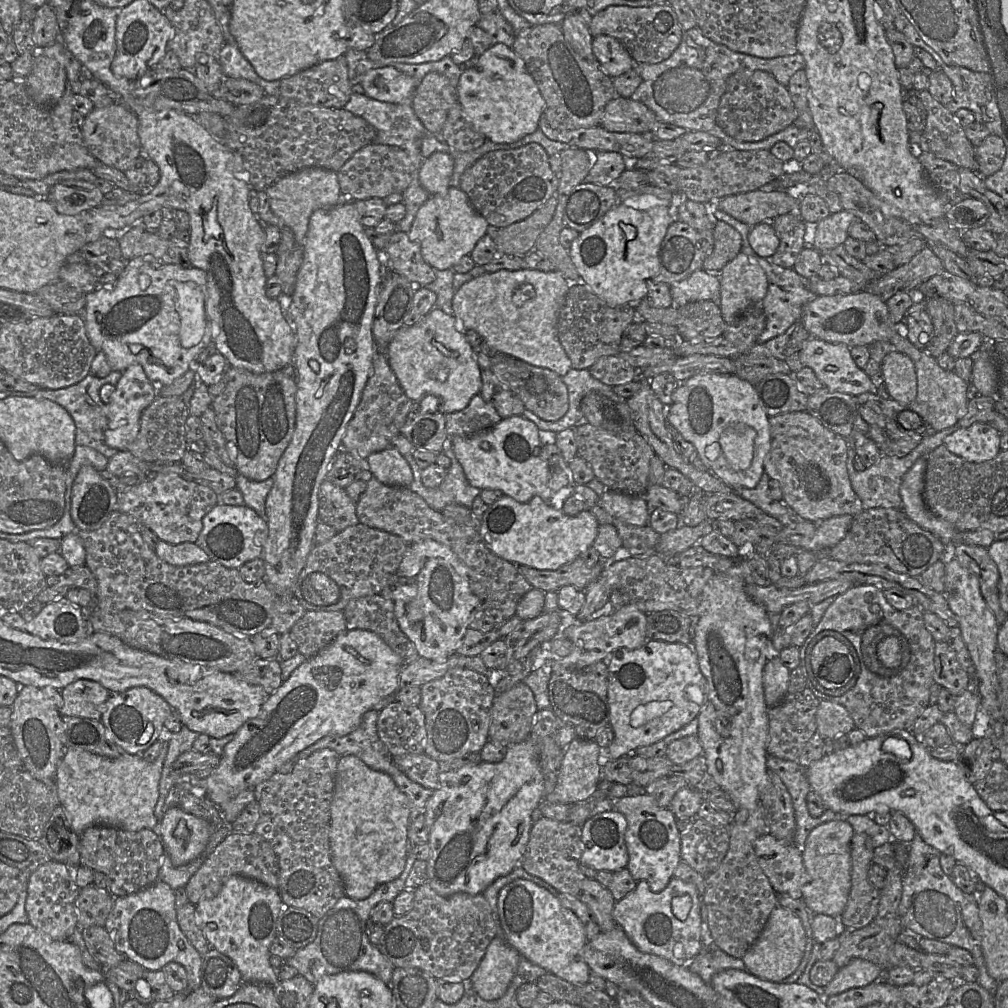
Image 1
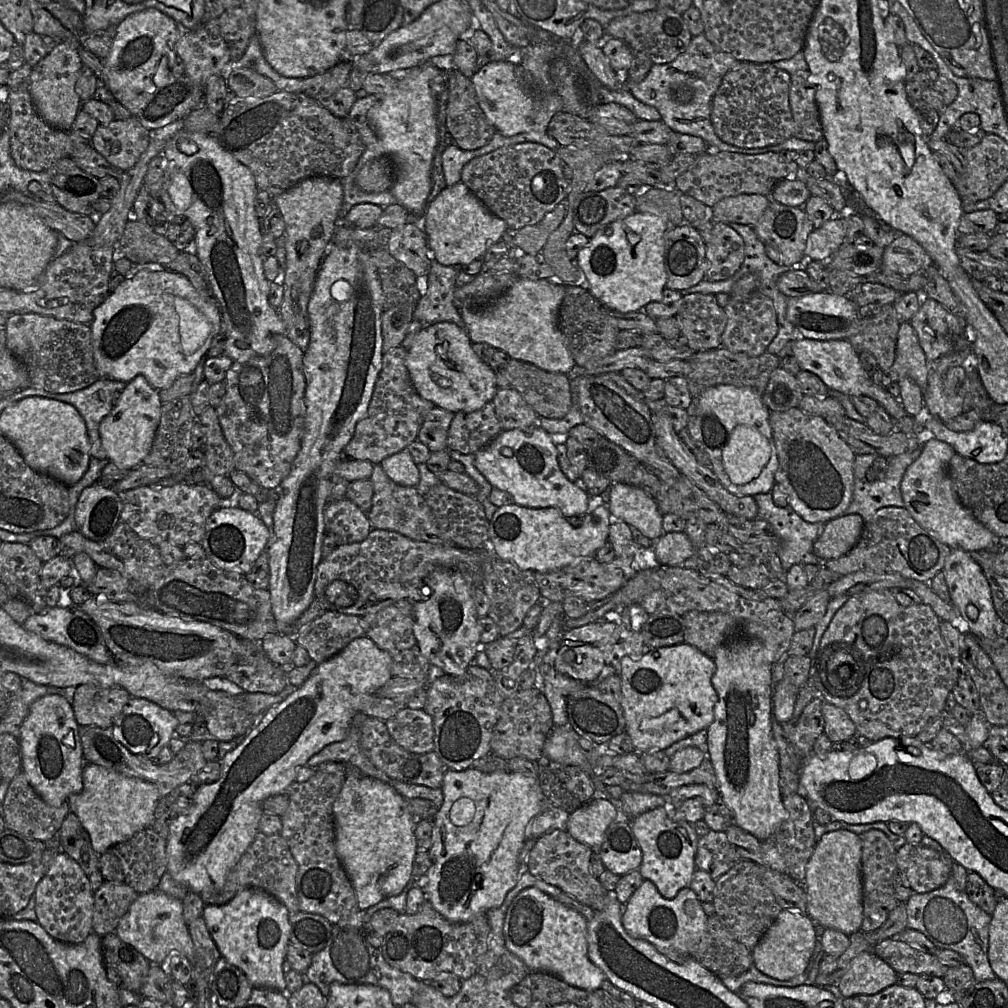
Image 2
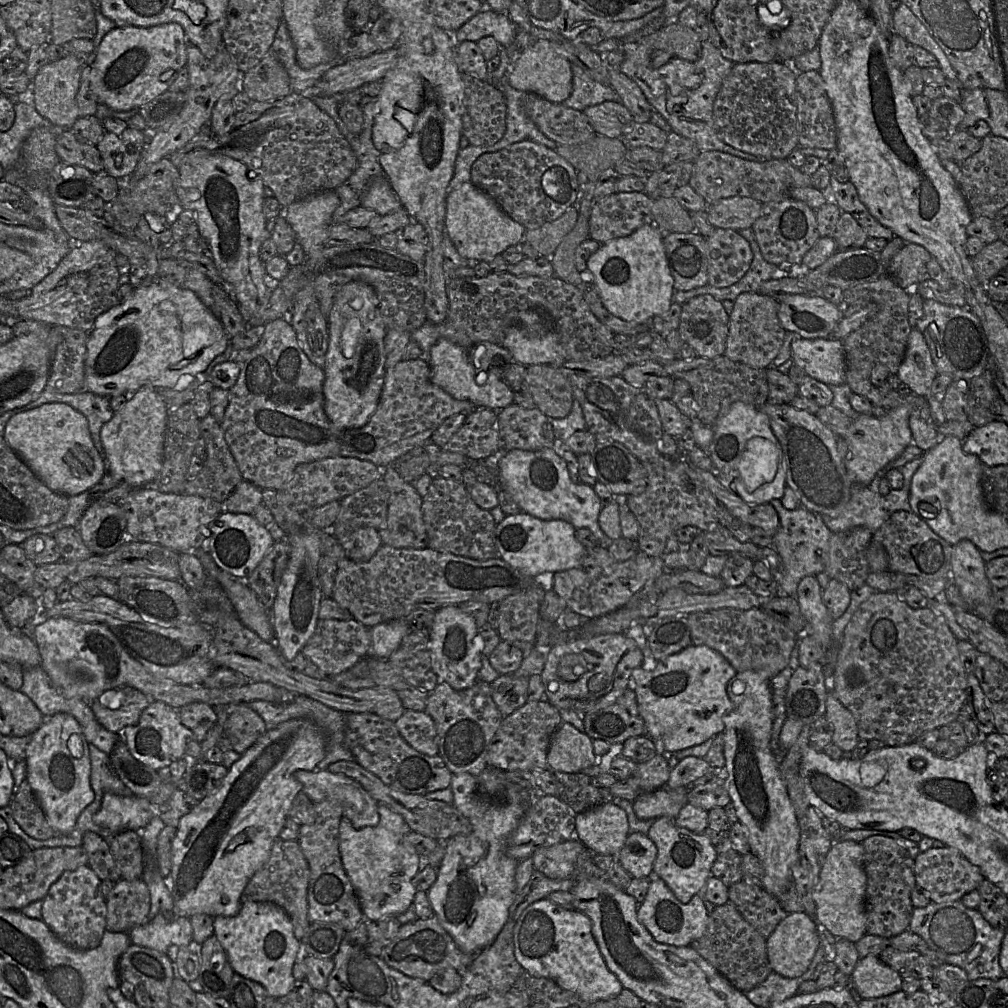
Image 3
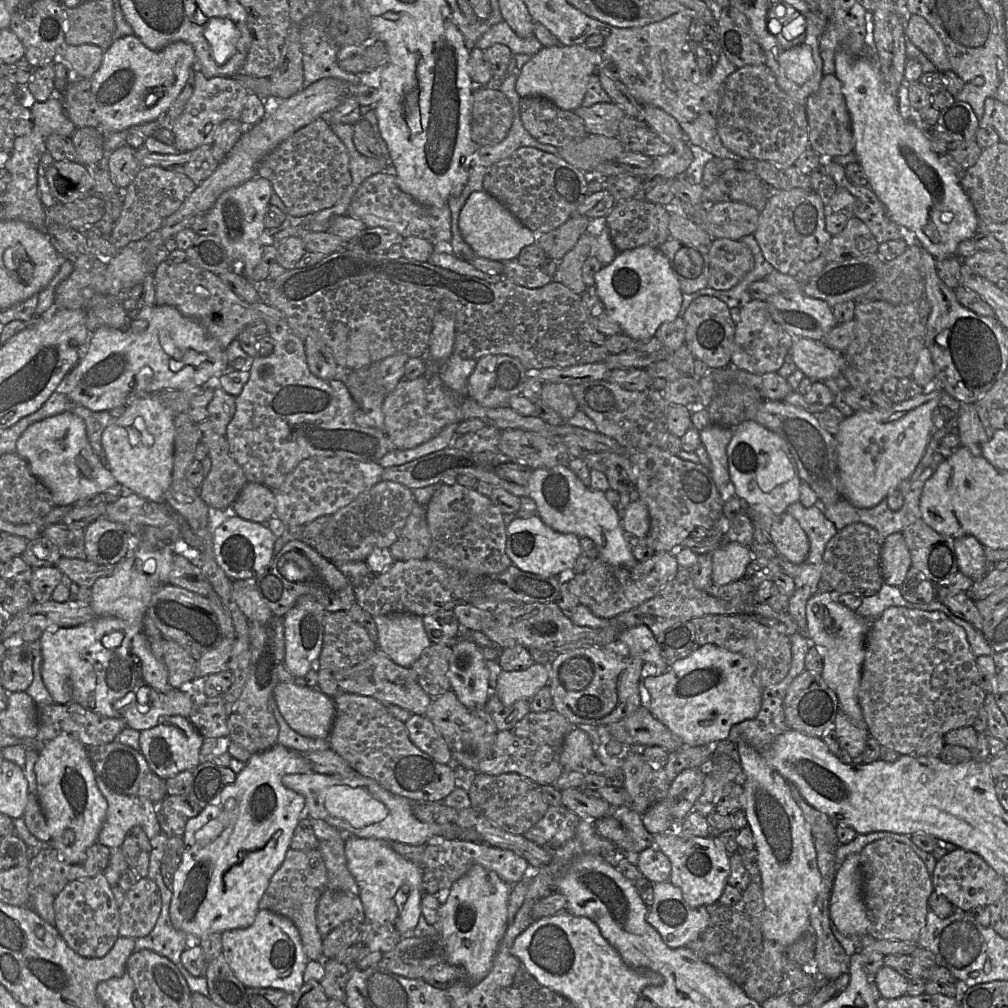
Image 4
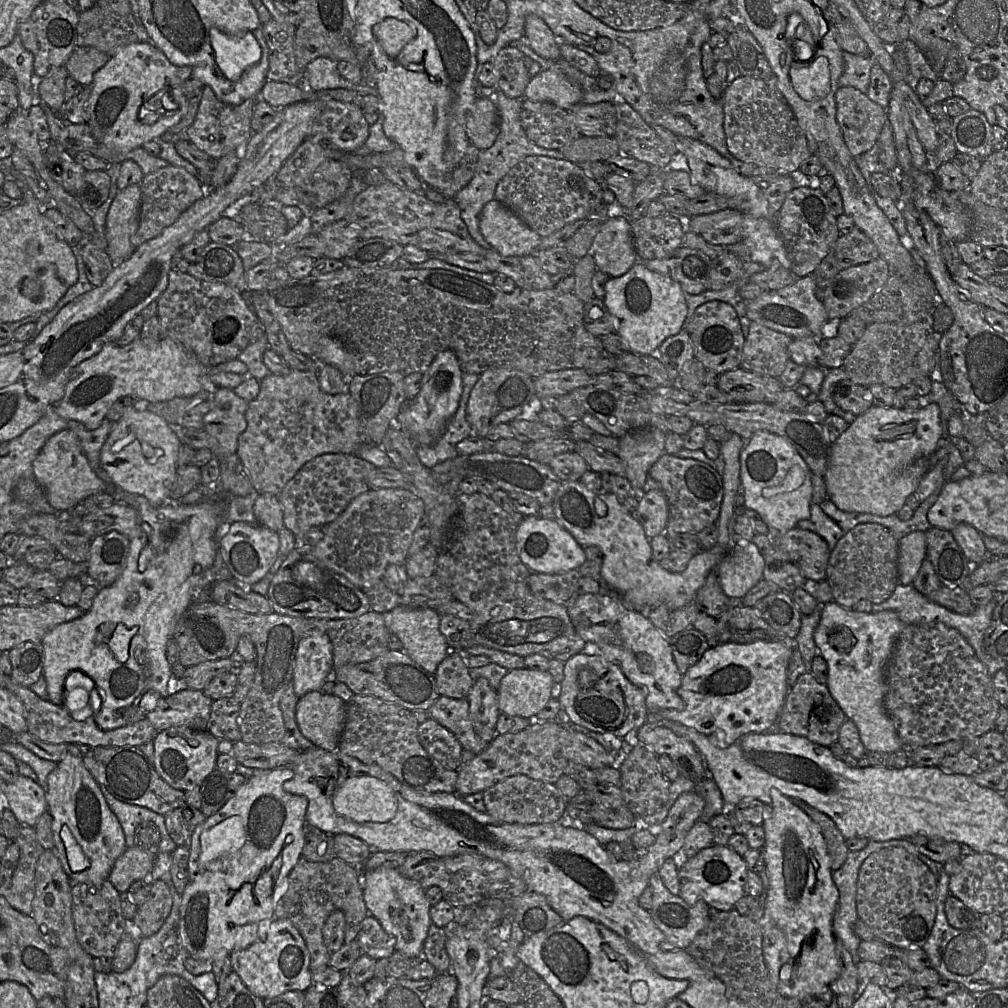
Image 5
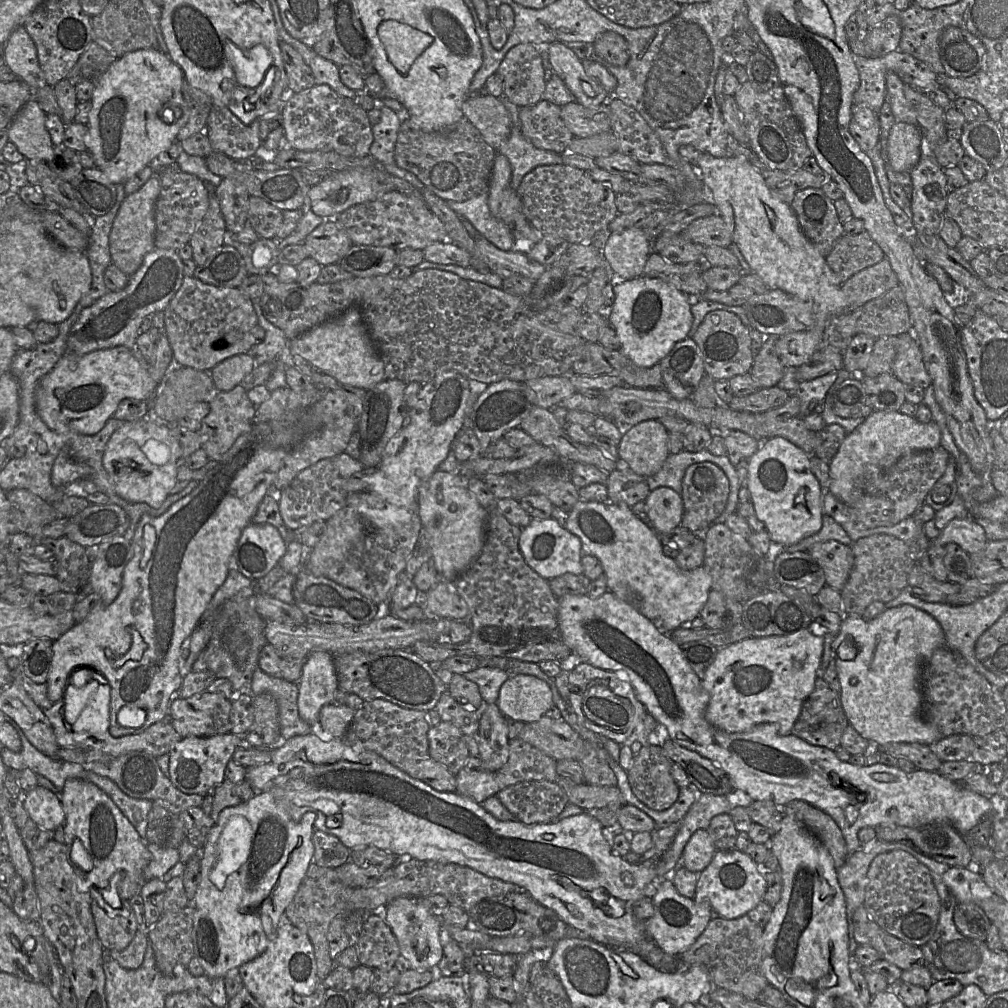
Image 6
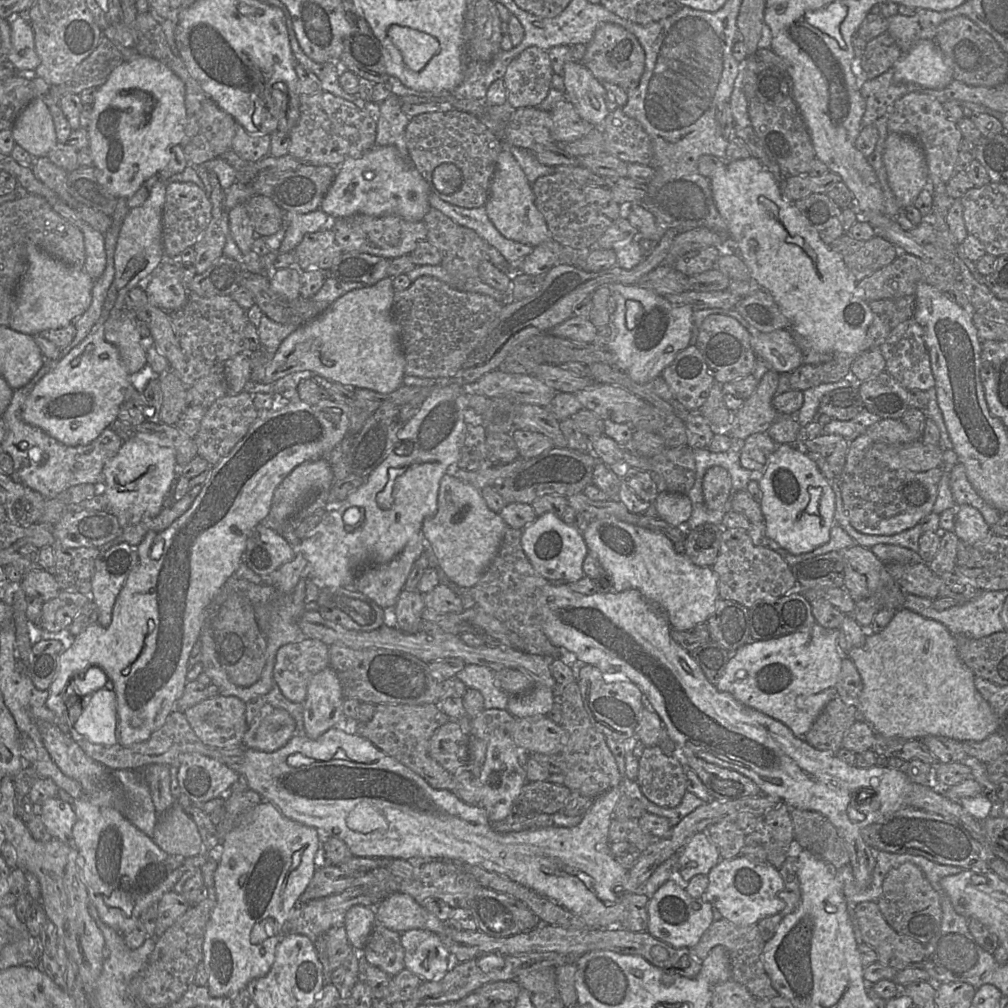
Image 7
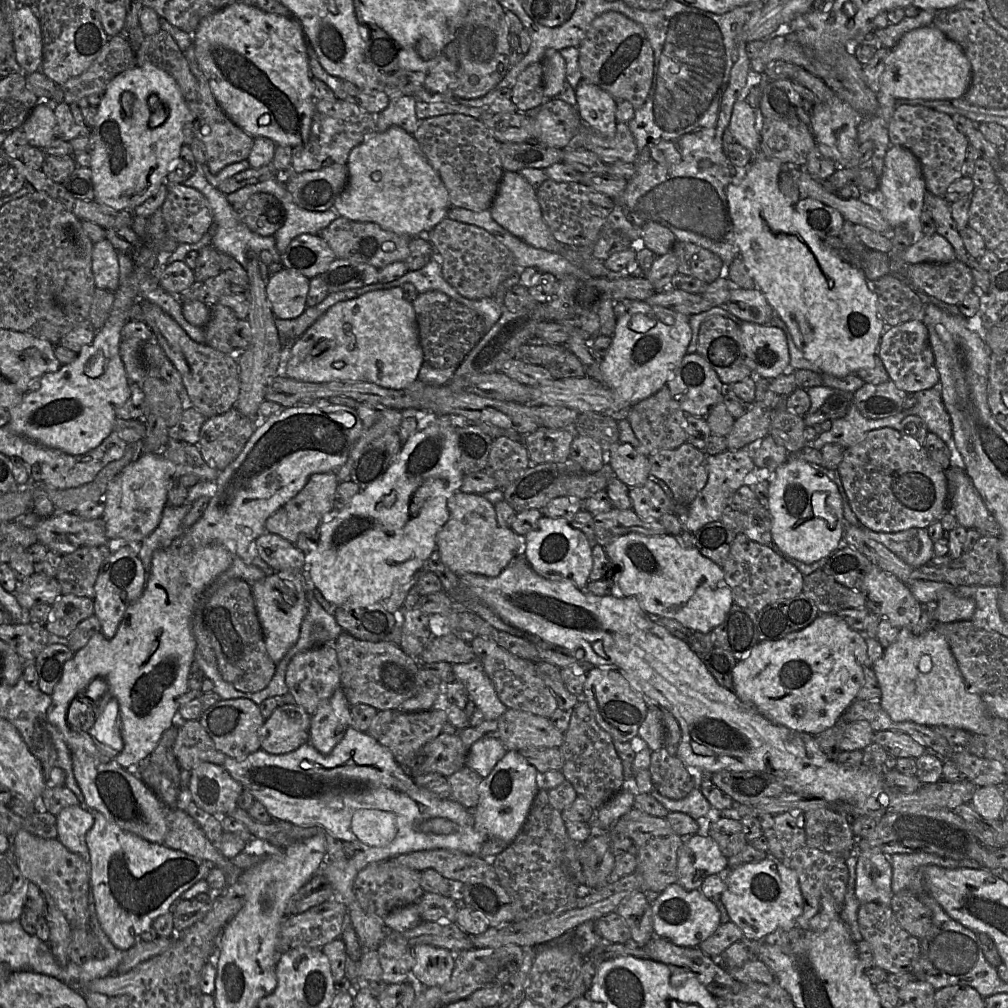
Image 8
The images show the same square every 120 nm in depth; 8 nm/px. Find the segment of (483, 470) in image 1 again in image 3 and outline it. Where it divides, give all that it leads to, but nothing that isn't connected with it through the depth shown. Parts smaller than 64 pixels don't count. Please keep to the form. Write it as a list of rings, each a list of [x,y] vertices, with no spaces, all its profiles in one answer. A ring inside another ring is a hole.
[[[502,450],[496,457],[496,478],[523,512],[543,520],[564,520],[575,529],[587,528],[603,548],[607,549],[613,542],[599,526],[598,518],[604,504],[591,486],[572,481],[560,450]]]

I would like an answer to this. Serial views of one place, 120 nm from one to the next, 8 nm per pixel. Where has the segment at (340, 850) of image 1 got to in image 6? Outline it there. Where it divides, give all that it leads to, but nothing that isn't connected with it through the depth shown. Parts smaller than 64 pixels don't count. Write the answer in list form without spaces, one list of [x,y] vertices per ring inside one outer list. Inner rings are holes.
[[[398,897],[390,901],[381,912],[398,942],[400,955],[407,959],[412,969],[431,970],[439,963],[443,956],[441,921],[431,913],[423,899]]]

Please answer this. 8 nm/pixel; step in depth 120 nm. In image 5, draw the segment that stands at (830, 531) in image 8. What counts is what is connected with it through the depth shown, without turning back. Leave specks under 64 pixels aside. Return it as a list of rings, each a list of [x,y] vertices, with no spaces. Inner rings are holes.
[[[757,431],[746,442],[740,453],[740,481],[744,489],[745,505],[756,512],[768,525],[770,530],[784,533],[797,527],[801,520],[810,518],[812,505],[812,476],[813,473],[797,450],[783,437]]]

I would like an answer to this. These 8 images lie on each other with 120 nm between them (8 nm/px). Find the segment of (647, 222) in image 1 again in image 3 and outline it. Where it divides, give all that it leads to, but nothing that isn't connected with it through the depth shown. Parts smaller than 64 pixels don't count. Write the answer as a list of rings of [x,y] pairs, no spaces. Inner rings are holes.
[[[673,196],[654,200],[652,215],[653,224],[644,225],[629,236],[601,244],[587,261],[603,305],[611,314],[628,322],[649,323],[654,316],[667,312],[673,302],[674,280],[665,255],[664,233],[697,233],[689,212]]]

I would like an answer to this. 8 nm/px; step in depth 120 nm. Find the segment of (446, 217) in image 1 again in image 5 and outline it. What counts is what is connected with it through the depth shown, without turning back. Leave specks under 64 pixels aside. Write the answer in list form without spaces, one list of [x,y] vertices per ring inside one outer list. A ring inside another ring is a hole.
[[[495,199],[484,206],[479,229],[485,241],[503,256],[533,254],[542,240],[538,233]]]

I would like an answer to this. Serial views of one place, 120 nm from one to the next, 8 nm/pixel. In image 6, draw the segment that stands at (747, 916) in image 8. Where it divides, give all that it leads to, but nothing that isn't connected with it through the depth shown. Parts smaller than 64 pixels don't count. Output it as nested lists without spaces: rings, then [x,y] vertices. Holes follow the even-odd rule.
[[[737,849],[717,850],[709,865],[698,874],[696,903],[709,903],[724,919],[736,919],[747,915],[764,900],[767,882],[759,872],[758,865],[743,851]]]

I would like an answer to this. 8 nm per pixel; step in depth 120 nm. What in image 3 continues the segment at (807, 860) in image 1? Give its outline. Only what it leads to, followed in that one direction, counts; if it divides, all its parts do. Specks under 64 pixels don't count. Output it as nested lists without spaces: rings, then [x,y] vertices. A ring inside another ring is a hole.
[[[855,841],[834,842],[823,862],[819,880],[815,886],[814,920],[823,925],[837,939],[856,943],[866,932],[863,899],[866,892],[866,875],[863,868],[864,850]]]

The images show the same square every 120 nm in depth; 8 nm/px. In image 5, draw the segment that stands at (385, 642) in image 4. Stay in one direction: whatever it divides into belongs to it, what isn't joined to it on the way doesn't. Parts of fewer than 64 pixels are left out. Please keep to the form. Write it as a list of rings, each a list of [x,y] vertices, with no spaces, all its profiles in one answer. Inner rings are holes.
[[[398,606],[383,615],[390,633],[399,639],[402,650],[421,668],[434,675],[438,665],[449,654],[449,647],[439,630],[440,615],[428,608]]]

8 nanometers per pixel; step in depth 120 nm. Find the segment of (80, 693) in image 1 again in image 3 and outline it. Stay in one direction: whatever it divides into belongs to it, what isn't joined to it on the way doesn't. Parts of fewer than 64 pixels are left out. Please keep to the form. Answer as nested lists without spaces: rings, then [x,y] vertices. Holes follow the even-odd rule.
[[[123,685],[105,690],[90,703],[90,707],[97,721],[104,728],[114,733],[121,733],[126,726],[134,725],[139,721],[142,712],[152,701],[153,699],[141,690]],[[121,691],[125,694],[122,705],[111,708],[109,706],[111,695]]]

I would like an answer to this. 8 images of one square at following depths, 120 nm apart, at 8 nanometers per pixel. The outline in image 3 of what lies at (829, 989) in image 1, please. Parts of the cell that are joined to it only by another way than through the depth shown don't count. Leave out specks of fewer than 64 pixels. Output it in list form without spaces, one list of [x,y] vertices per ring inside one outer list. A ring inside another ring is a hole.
[[[876,956],[858,960],[850,977],[852,988],[861,999],[876,999],[901,990],[901,976]]]

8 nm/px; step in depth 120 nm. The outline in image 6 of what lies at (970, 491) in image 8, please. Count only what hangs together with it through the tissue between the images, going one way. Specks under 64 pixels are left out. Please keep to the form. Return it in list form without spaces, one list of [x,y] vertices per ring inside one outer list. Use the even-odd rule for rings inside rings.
[[[973,517],[953,519],[932,540],[935,544],[953,542],[959,545],[968,554],[980,551],[988,542],[984,528]]]

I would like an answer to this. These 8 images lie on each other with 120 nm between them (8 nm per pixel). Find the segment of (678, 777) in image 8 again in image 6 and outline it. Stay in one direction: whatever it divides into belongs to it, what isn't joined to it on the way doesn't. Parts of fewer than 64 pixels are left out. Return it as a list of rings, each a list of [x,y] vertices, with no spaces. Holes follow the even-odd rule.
[[[654,735],[635,754],[633,767],[627,772],[633,793],[652,810],[666,810],[678,798],[680,788],[671,775],[671,764]]]

